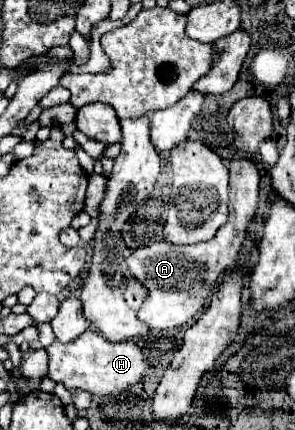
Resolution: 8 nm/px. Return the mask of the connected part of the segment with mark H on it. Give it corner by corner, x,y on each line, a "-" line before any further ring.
86,330
82,336
78,336
74,342
68,342
68,344
62,344
56,340
46,350
48,350
48,362
50,362
48,378
52,378
54,382
62,382
70,392
84,390
100,398
116,396
132,390
144,378
144,372
150,366
148,356
142,352
142,348
136,342
132,340
110,342
94,330

